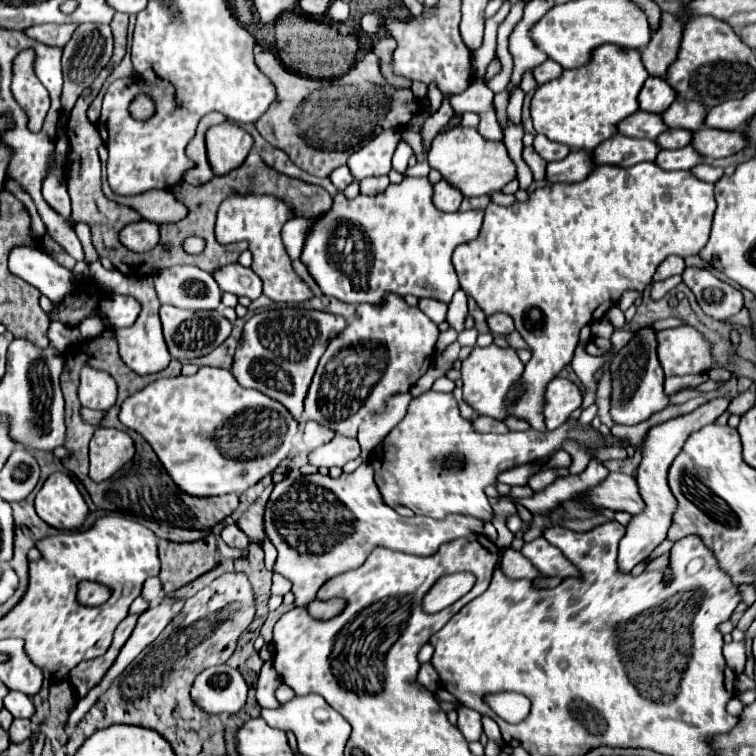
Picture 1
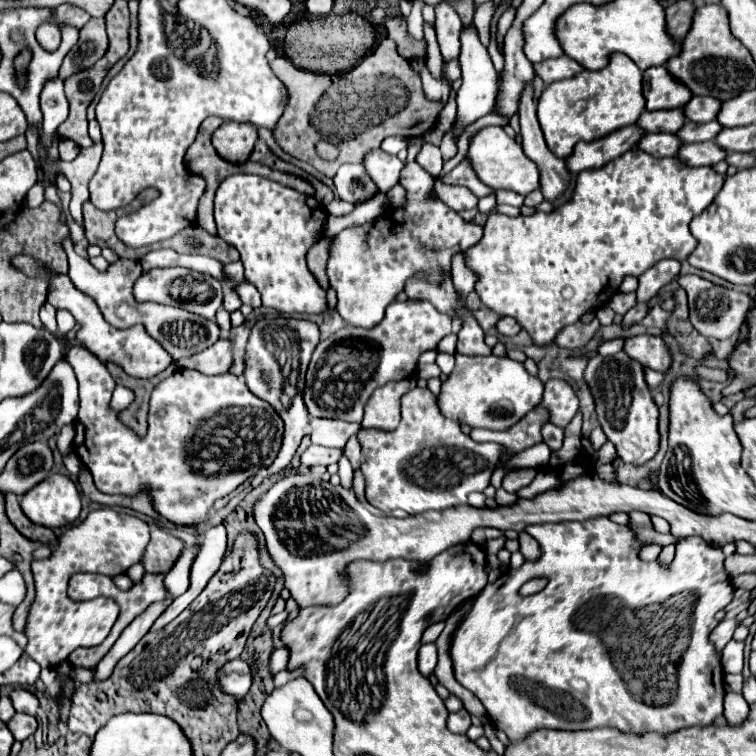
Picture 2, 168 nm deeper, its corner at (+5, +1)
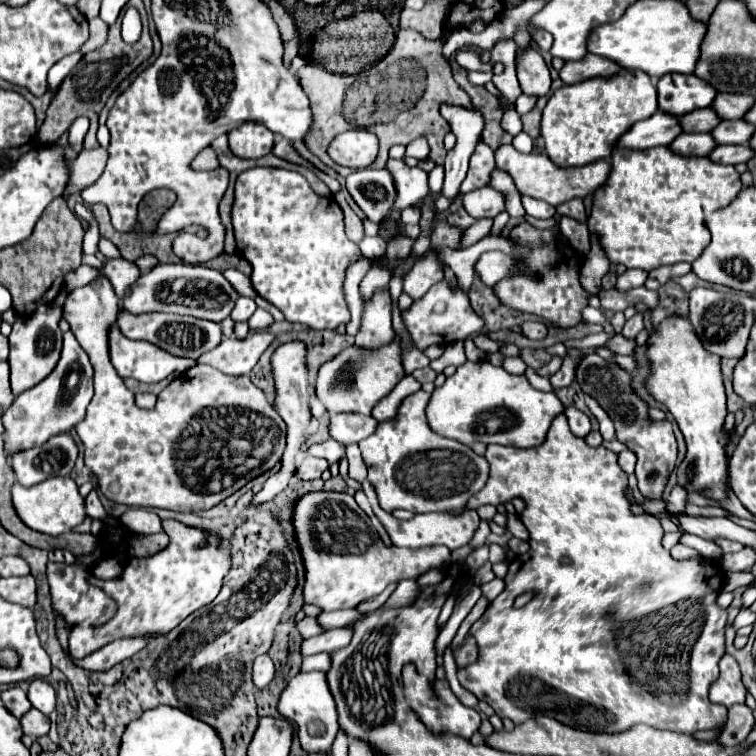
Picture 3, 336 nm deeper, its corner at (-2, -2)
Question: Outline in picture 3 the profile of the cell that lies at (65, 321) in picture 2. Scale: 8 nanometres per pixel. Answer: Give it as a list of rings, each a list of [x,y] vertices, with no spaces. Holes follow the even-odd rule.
[[[103,275],[85,287],[69,291],[63,303],[63,317],[69,321],[81,347],[91,355],[95,367],[95,395],[87,407],[85,419],[75,429],[85,443],[85,465],[97,477],[101,493],[107,499],[129,507],[161,507],[197,513],[221,503],[281,461],[285,451],[285,421],[267,401],[265,393],[251,383],[249,375],[231,377],[209,365],[195,365],[161,391],[153,409],[137,407],[135,395],[125,387],[109,359],[109,329],[115,325],[117,313],[119,299],[113,285]]]

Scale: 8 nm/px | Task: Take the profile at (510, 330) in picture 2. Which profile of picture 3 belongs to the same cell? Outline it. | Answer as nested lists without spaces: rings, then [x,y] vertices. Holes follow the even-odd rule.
[[[525,321],[523,325],[523,333],[529,339],[545,339],[547,337],[547,325],[541,321]]]

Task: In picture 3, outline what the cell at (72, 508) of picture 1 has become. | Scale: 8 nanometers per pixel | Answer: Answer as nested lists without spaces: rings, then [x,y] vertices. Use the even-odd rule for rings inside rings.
[[[51,477],[43,483],[33,487],[23,487],[19,483],[13,485],[13,507],[19,519],[31,527],[33,531],[45,535],[61,535],[73,531],[87,515],[85,515],[85,501],[79,495],[77,483],[71,477]]]

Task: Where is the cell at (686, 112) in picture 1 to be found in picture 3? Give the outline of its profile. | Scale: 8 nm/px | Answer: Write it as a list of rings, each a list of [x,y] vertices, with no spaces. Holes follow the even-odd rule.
[[[719,93],[713,107],[715,111],[719,111],[719,115],[723,115],[723,119],[739,119],[743,117],[751,107],[755,105],[755,97],[751,95],[727,95],[727,93]]]

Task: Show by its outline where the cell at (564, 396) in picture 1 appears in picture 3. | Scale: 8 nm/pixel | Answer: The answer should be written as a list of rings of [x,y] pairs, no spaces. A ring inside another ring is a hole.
[[[567,407],[565,413],[555,417],[551,431],[547,435],[547,441],[543,445],[533,447],[533,449],[523,449],[523,451],[519,451],[515,447],[503,447],[503,445],[487,447],[487,453],[485,453],[485,459],[489,463],[487,485],[477,495],[473,495],[463,509],[451,511],[451,515],[459,515],[469,509],[477,509],[481,505],[495,505],[497,507],[503,501],[511,501],[515,497],[521,497],[527,505],[523,511],[523,523],[531,533],[531,539],[529,539],[531,549],[525,555],[519,555],[511,561],[509,571],[505,575],[503,593],[487,607],[487,611],[469,629],[469,635],[473,635],[479,643],[479,661],[473,665],[467,665],[463,669],[457,669],[459,683],[467,691],[471,691],[477,699],[487,701],[499,717],[509,717],[515,725],[535,717],[535,703],[539,703],[545,715],[555,717],[557,721],[561,721],[569,727],[583,729],[589,733],[623,733],[637,723],[645,723],[655,729],[669,729],[675,733],[687,733],[687,735],[701,731],[701,729],[713,729],[719,723],[723,723],[727,717],[727,709],[721,705],[713,705],[707,697],[711,683],[719,677],[717,663],[725,655],[723,629],[727,623],[727,611],[717,605],[717,595],[721,593],[725,573],[715,563],[701,565],[701,557],[695,557],[693,561],[675,561],[669,555],[669,551],[661,547],[664,530],[660,520],[657,517],[651,517],[651,515],[633,515],[631,513],[631,509],[629,509],[631,503],[625,495],[627,473],[619,467],[617,453],[613,453],[605,447],[589,447],[585,443],[585,439],[581,439],[589,431],[591,431],[589,417],[575,407]],[[521,593],[533,593],[533,599],[527,605],[515,609],[513,601]]]

